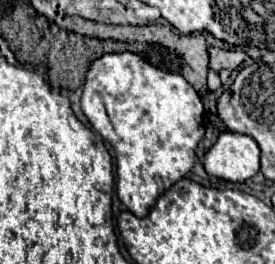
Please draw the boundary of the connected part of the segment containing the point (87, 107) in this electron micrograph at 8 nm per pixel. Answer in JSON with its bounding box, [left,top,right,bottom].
[82,53,204,217]

